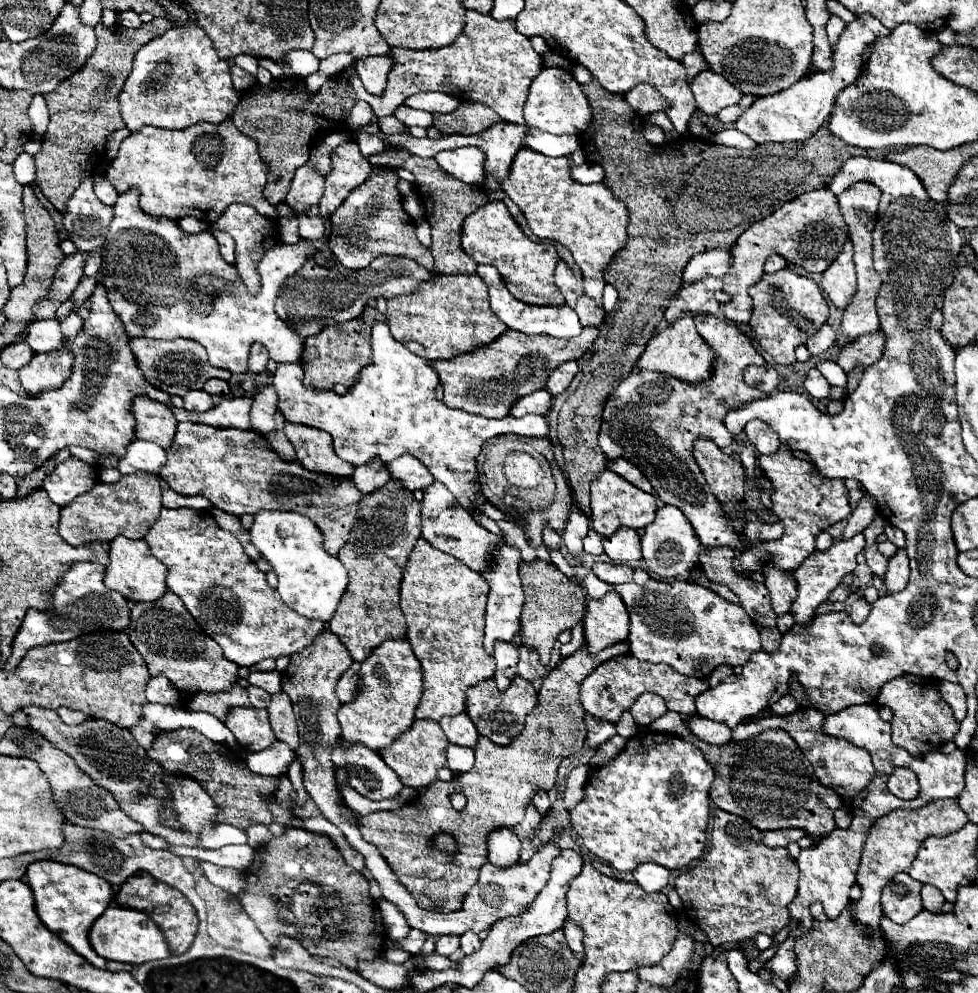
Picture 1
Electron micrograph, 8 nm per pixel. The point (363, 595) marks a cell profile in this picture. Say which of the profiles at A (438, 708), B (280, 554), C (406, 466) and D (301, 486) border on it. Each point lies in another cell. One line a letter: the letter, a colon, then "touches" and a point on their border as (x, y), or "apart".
A: touches (399, 589)
B: touches (345, 586)
C: touches (400, 486)
D: touches (353, 526)

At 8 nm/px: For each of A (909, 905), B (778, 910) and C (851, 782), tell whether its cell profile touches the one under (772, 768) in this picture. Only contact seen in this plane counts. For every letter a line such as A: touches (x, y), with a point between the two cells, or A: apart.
A: apart
B: touches (739, 817)
C: touches (801, 753)

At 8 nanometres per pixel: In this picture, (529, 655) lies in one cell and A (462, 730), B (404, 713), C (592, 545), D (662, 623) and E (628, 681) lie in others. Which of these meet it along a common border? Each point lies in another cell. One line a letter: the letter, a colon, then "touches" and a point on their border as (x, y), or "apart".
A: apart
B: apart
C: apart
D: apart
E: apart

